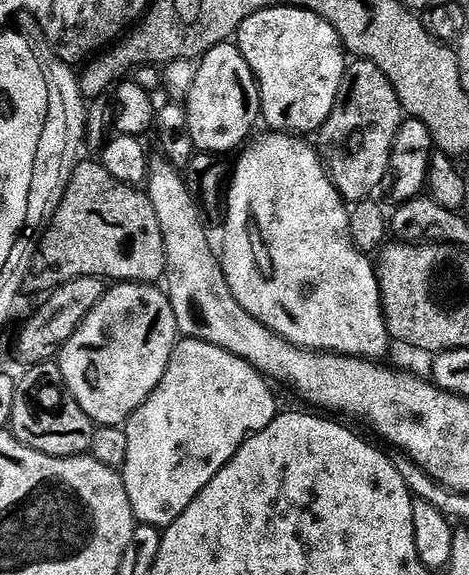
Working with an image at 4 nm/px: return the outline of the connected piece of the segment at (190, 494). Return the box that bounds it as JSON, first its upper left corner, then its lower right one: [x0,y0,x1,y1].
[120,339,280,530]

